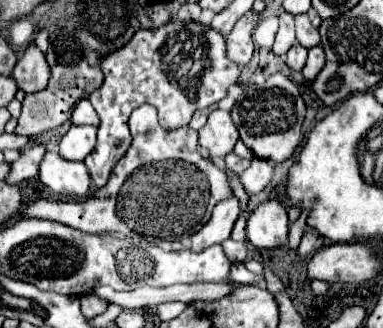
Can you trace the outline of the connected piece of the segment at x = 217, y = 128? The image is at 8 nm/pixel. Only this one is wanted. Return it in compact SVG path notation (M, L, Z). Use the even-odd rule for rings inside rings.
M212 111L208 123L200 129L200 147L208 153L208 157L226 157L234 151L238 141L238 131L230 119L228 111Z

